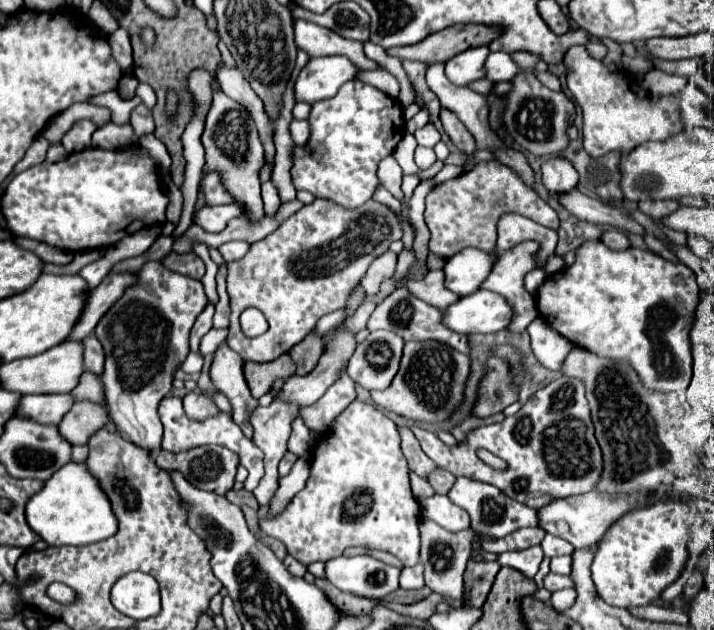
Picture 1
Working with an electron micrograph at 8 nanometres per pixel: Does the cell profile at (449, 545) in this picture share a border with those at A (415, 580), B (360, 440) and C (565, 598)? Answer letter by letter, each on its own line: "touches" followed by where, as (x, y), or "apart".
A: touches (423, 572)
B: touches (419, 539)
C: apart

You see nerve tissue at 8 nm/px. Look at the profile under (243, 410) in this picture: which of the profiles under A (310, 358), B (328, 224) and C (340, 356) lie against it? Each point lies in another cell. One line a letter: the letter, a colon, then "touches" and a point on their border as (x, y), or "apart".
A: apart
B: touches (234, 350)
C: touches (250, 422)

